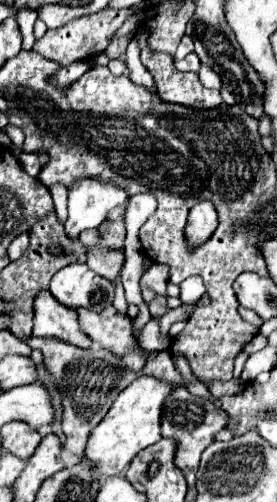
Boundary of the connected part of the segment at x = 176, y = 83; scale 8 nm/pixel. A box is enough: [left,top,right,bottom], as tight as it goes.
[140,46,222,110]

